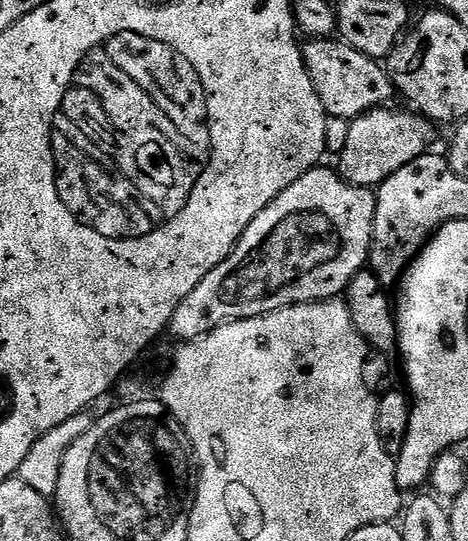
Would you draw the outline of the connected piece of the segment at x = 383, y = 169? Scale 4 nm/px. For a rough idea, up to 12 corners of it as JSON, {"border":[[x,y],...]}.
{"border":[[376,107],[349,123],[339,174],[376,189],[432,148],[434,124]]}

